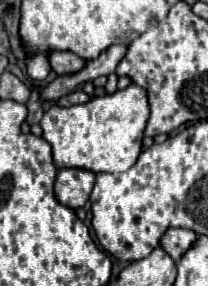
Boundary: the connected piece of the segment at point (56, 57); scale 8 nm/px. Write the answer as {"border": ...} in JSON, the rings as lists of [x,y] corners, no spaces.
{"border":[[[53,50],[53,52],[49,52],[49,64],[55,74],[73,74],[85,66],[85,60],[67,50],[65,52]]]}

